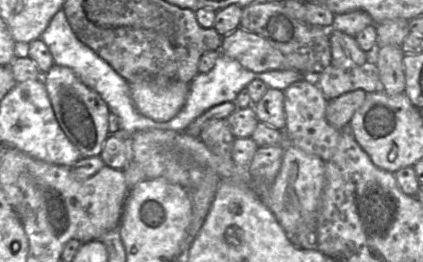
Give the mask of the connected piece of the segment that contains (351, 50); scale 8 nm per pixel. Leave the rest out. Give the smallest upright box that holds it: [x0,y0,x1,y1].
[330,29,369,68]

